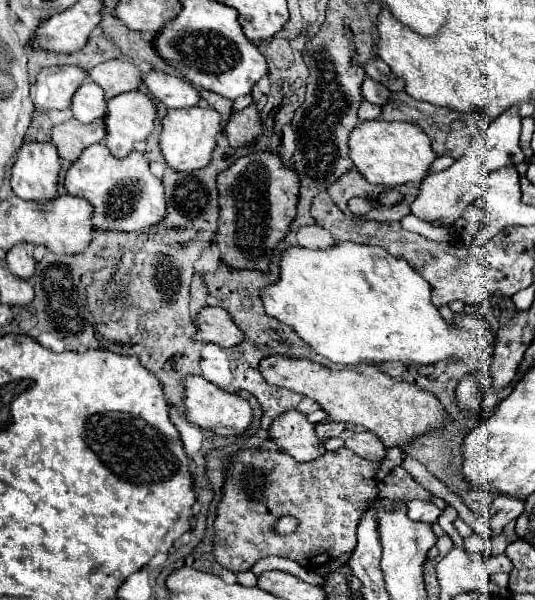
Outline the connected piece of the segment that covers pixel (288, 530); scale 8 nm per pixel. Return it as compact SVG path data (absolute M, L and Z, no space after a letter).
M286 516L286 518L280 518L276 524L274 524L274 528L278 530L278 534L292 534L292 530L298 526L298 520L296 518L290 518L290 516Z

